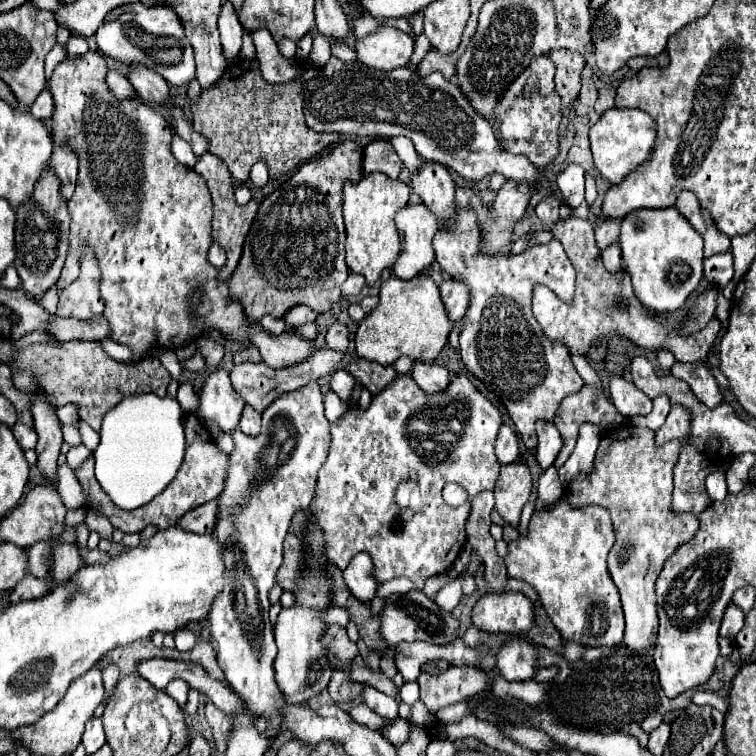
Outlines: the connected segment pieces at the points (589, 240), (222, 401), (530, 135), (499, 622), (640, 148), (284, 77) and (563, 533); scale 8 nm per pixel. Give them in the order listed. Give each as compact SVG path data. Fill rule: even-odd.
M578 217L560 219L558 223L554 223L550 233L554 239L562 243L568 259L572 261L576 269L576 291L570 303L564 303L562 299L558 299L552 291L548 291L542 285L534 287L532 313L536 321L542 325L550 341L564 343L570 349L570 355L580 351L580 355L586 357L590 347L608 343L610 337L618 335L622 339L636 343L642 349L670 351L676 357L676 361L682 361L682 363L702 363L706 359L708 349L714 345L714 339L720 331L720 321L716 315L700 331L694 331L692 335L682 335L682 327L688 323L690 315L684 315L682 319L676 319L674 323L660 321L660 317L654 311L646 309L636 299L632 285L630 285L630 275L624 269L616 273L606 271L604 263L600 263L600 249L596 247L594 227L590 225L590 221L584 221Z
M214 371L204 387L198 391L198 409L194 415L204 425L216 425L224 433L230 433L238 427L240 415L244 409L244 399L230 385L228 371Z
M532 57L530 65L526 67L526 71L522 71L514 83L504 91L504 95L500 95L500 103L496 105L496 131L504 143L504 151L514 153L514 155L526 155L534 165L544 167L554 163L554 159L558 157L558 125L562 121L562 103L560 97L556 95L556 87L554 87L554 63L550 61L550 57Z
M502 591L484 595L472 609L474 627L486 633L516 633L516 619L520 617L520 633L528 633L534 627L534 605L518 591Z
M608 109L596 125L590 127L590 149L598 175L608 183L620 183L644 159L648 159L656 139L656 123L648 113L638 109Z
M266 27L252 31L252 41L256 47L256 59L260 63L260 71L268 83L286 83L296 77L296 61L284 59L278 53L276 41L272 39Z
M564 501L552 505L550 509L544 509L544 511L538 511L532 515L530 519L530 525L528 525L528 533L522 535L518 541L512 541L508 543L508 555L504 557L504 563L508 567L508 575L516 577L516 579L522 579L526 583L530 583L536 593L540 595L540 601L548 613L548 617L552 619L552 623L556 625L556 629L560 631L560 635L566 639L566 641L578 641L578 643L584 643L588 647L614 647L618 645L622 639L624 639L624 615L622 615L622 605L620 605L620 597L618 597L618 589L616 585L612 583L610 575L608 575L608 567L606 567L606 555L610 551L610 547L614 545L615 535L613 531L612 521L610 521L610 513L604 509L604 507L598 507L598 505L586 505L586 507L572 507Z

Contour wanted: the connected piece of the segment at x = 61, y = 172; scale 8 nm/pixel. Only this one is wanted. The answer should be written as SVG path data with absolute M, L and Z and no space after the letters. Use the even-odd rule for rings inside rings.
M60 143L54 147L50 163L62 183L62 197L70 199L74 193L74 187L76 187L76 177L78 177L76 151L72 151L72 147L68 147L68 143Z

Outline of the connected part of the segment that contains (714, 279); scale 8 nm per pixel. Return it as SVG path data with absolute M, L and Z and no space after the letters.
M720 253L704 259L704 279L710 285L726 287L732 281L734 269L732 269L732 255L730 253Z

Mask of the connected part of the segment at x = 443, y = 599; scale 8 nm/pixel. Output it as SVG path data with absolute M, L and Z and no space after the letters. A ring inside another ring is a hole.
M462 575L452 579L438 595L436 595L436 605L446 611L452 611L462 599Z

